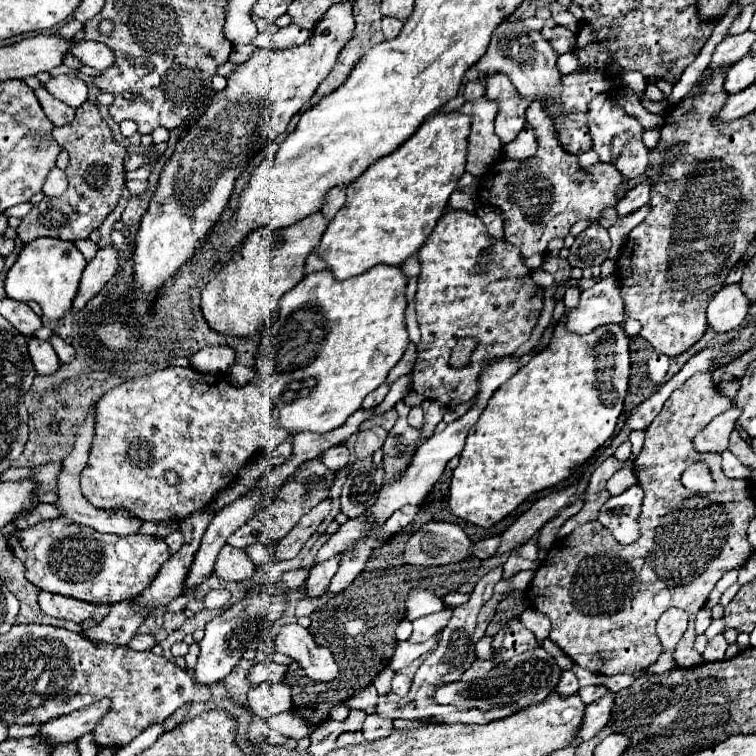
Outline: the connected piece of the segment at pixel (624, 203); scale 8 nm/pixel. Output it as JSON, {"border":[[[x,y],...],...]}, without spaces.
{"border":[[[646,176],[640,186],[628,190],[626,196],[618,202],[618,206],[616,206],[618,216],[626,216],[626,214],[638,210],[640,206],[648,204],[648,200],[650,200],[650,190],[652,190],[652,180],[650,180],[650,176]]]}

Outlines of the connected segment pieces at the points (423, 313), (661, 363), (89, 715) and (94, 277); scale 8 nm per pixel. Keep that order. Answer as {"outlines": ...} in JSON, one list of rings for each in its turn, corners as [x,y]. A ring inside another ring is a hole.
{"outlines":[[[[446,210],[440,222],[436,222],[432,236],[420,248],[418,260],[420,276],[414,302],[422,338],[418,342],[418,360],[412,370],[412,390],[444,406],[458,406],[468,402],[476,394],[476,380],[482,360],[508,356],[530,338],[534,326],[538,324],[538,314],[544,302],[544,290],[532,282],[530,270],[524,266],[520,252],[512,248],[508,242],[492,238],[486,232],[482,220],[468,210]],[[462,338],[474,338],[478,346],[474,348],[466,366],[452,368],[450,354]]],[[[650,354],[648,358],[648,376],[654,384],[662,384],[668,370],[668,356],[662,354]]],[[[104,698],[84,710],[54,718],[52,722],[42,724],[42,728],[38,730],[36,736],[44,738],[44,742],[48,742],[48,746],[52,746],[52,750],[56,746],[62,746],[64,742],[74,742],[76,738],[88,734],[96,726],[96,722],[104,716],[108,706],[110,706],[110,700]]],[[[114,246],[100,248],[82,274],[82,282],[72,308],[74,310],[84,308],[84,304],[114,278],[116,270],[118,270],[118,250]]]]}

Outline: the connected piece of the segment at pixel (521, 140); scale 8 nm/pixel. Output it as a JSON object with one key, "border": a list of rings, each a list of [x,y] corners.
{"border":[[[526,124],[524,130],[510,144],[502,146],[502,154],[506,158],[520,160],[520,162],[532,158],[536,154],[536,136],[534,136],[534,130]]]}

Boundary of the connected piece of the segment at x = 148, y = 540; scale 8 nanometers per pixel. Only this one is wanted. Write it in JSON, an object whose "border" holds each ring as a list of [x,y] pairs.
{"border":[[[68,518],[44,520],[22,530],[20,544],[28,552],[26,578],[32,584],[46,592],[80,598],[92,604],[116,604],[136,598],[154,582],[160,566],[170,558],[170,548],[164,538],[100,534],[90,526],[68,522]]]}

